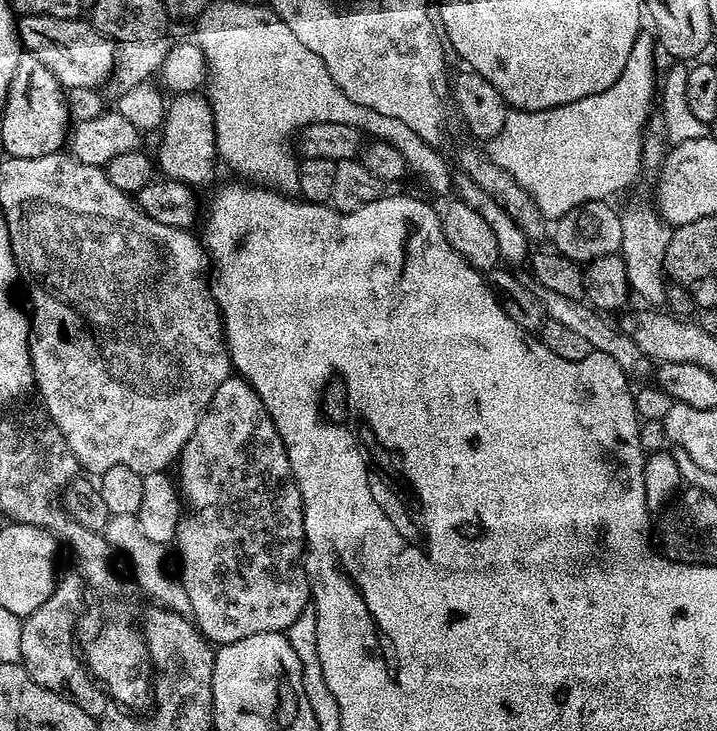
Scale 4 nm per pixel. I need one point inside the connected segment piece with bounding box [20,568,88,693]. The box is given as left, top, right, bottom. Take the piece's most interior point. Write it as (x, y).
(47, 638)

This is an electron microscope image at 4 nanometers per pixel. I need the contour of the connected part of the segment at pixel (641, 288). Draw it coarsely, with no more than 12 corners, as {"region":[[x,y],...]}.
{"region":[[634,200],[621,209],[631,291],[660,306],[672,228]]}

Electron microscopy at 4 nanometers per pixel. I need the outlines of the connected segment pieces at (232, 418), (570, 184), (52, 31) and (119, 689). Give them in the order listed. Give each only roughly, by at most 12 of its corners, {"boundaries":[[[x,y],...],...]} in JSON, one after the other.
{"boundaries":[[[254,388],[178,457],[174,548],[213,645],[310,604],[304,503]],[[653,33],[602,94],[509,111],[486,155],[545,221],[642,171]],[[20,16],[20,42],[65,90],[99,89],[117,45],[87,19]],[[122,623],[96,636],[84,667],[128,710],[154,700],[143,635]]]}

